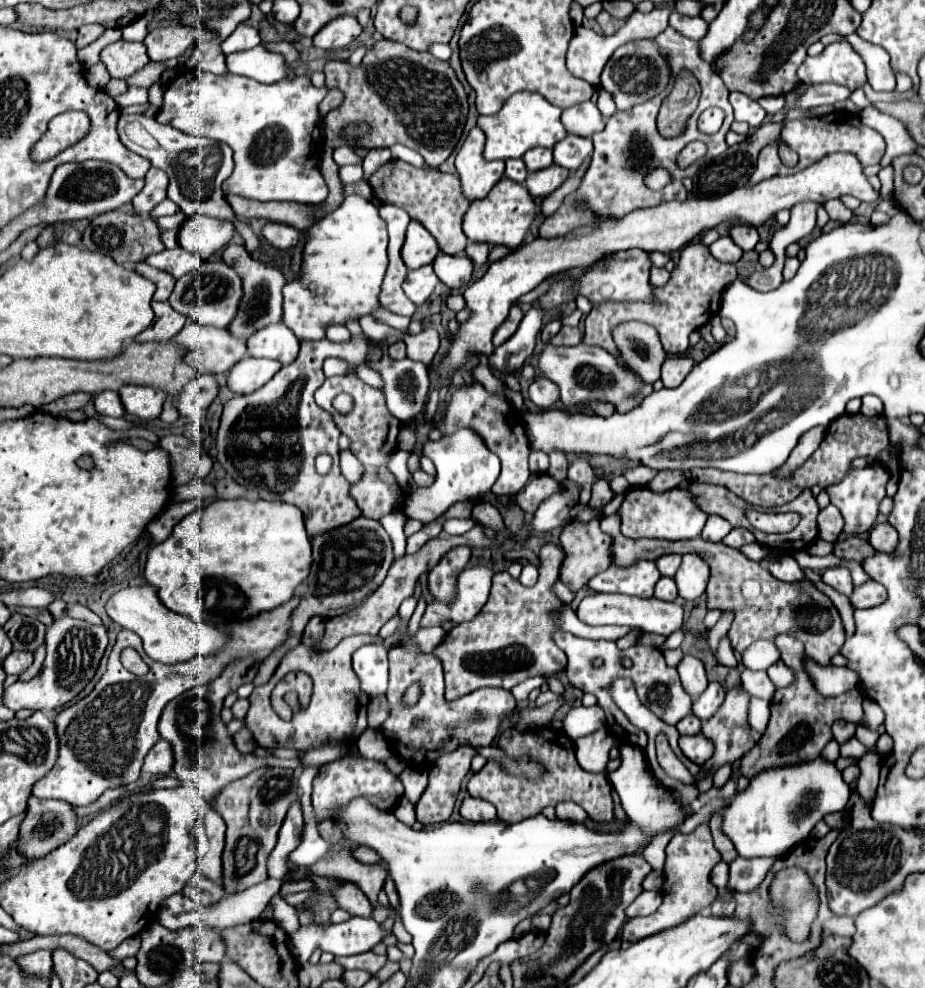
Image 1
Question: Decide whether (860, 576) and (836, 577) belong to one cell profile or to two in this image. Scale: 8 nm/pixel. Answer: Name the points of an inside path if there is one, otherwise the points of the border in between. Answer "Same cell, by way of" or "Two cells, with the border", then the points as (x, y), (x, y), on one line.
Two cells, with the border (838, 563), (841, 567), (846, 567), (851, 570), (851, 579), (855, 587)

